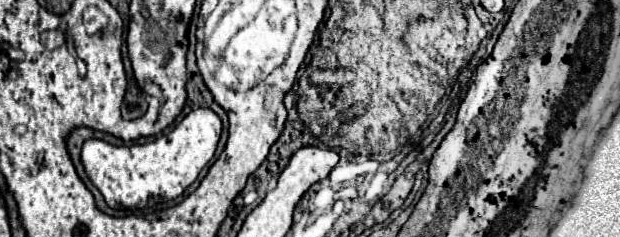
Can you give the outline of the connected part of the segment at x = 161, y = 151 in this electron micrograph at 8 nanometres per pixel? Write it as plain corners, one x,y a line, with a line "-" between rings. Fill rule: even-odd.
195,109
177,127
179,139
167,133
155,141
129,147
115,147
97,139
83,143
81,161
85,165
85,173
111,209
121,205
131,210
143,210
153,206
153,197
175,199
197,179
199,171
209,163
217,149
221,119
211,109

